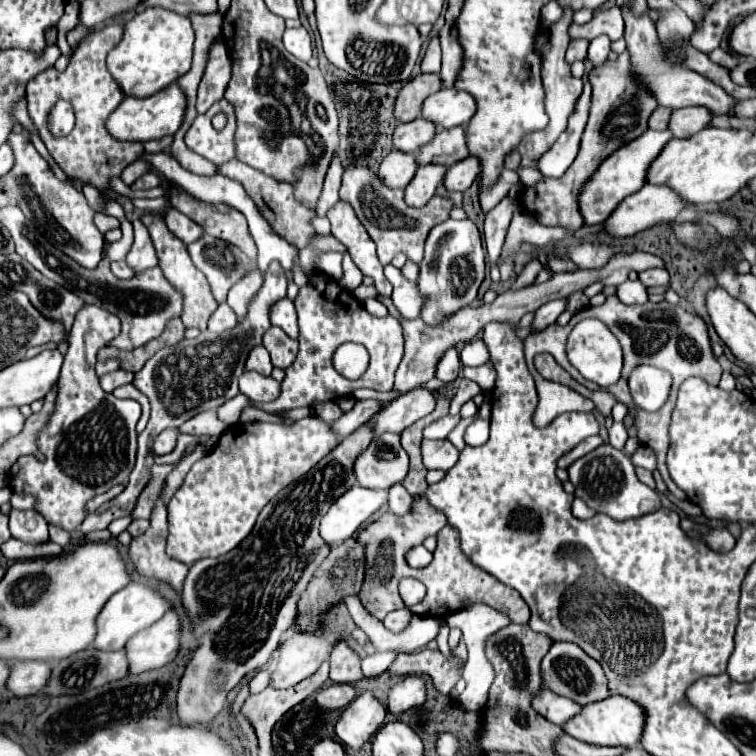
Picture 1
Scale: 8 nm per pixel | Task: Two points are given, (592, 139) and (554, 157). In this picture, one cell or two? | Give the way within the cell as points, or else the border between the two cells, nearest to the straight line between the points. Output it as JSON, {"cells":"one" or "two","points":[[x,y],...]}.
{"cells":"two","points":[[543,176],[549,178],[562,177],[577,157],[593,99],[593,87],[590,81],[588,81]]}

